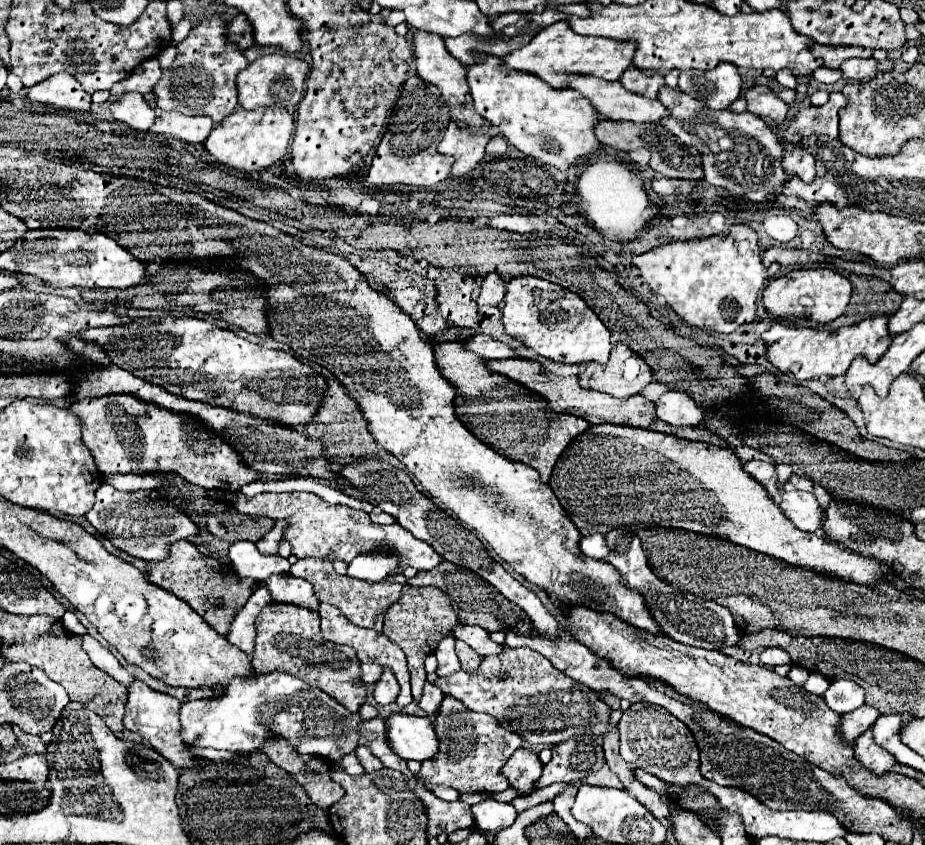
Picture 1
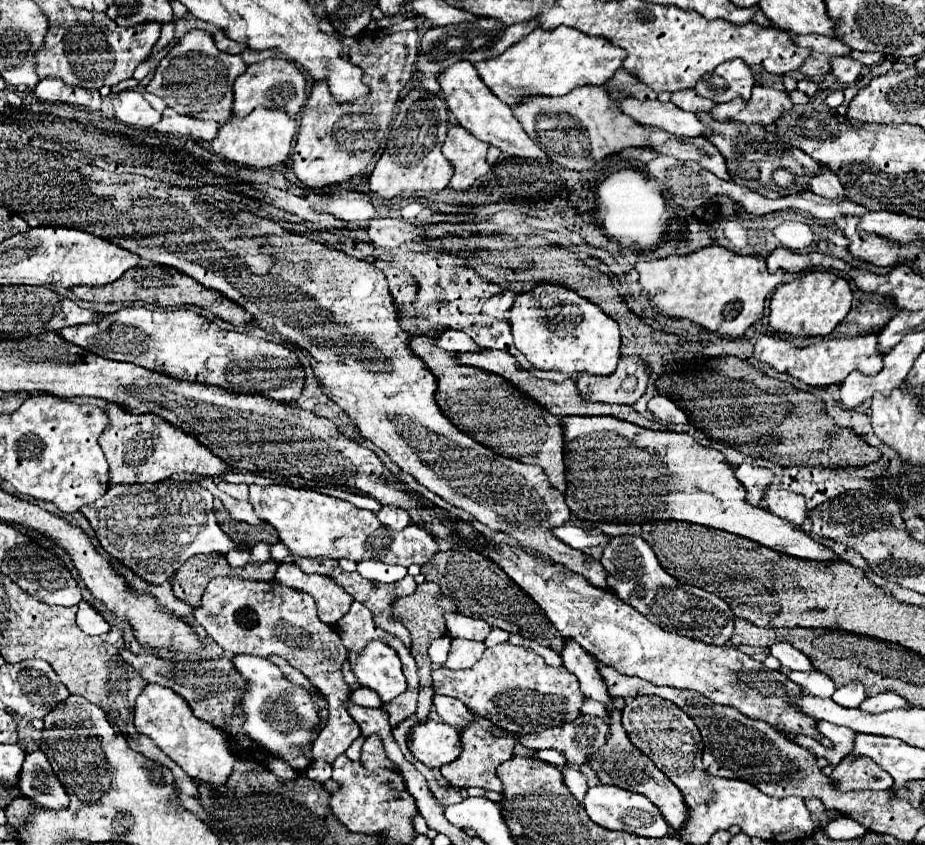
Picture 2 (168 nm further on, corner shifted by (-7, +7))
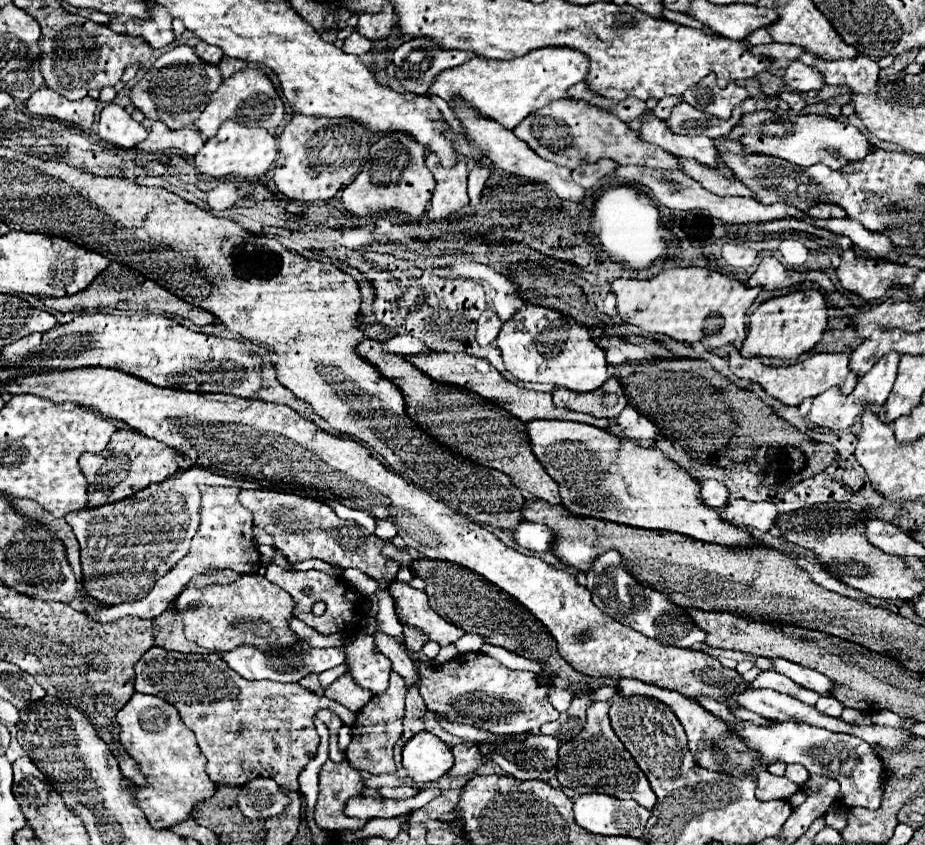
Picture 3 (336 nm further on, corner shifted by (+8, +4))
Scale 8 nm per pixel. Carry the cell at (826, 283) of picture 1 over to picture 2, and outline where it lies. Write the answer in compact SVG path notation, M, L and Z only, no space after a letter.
M807 270L797 280L781 284L769 306L769 324L775 332L791 336L825 336L847 316L853 300L851 284L831 270Z

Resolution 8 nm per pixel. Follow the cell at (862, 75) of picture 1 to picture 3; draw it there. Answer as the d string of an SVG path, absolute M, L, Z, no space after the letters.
M800 61L790 63L790 67L786 67L786 73L782 75L782 81L796 91L812 91L812 89L824 87L824 83L820 83L818 71L814 71L812 67L808 67Z

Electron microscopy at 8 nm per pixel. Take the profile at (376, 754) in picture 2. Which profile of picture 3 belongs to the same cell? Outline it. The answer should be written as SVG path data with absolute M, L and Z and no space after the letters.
M390 675L390 687L382 695L374 695L358 713L352 729L352 743L346 751L348 763L358 771L368 771L372 775L380 773L396 773L394 765L394 745L402 735L402 719L404 719L404 699L406 699L406 683L400 675Z

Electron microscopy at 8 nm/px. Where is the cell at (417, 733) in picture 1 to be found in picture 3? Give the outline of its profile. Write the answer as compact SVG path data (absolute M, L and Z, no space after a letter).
M422 731L420 735L414 735L412 741L408 741L404 745L402 757L406 773L416 783L436 781L446 775L454 765L450 745L446 745L428 731Z

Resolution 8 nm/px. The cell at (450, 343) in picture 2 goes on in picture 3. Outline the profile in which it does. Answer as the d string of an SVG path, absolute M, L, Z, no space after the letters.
M398 335L398 337L384 341L382 349L386 353L396 353L396 355L404 355L404 357L410 353L428 353L428 349L424 347L424 343L420 343L420 339L406 337L406 335Z

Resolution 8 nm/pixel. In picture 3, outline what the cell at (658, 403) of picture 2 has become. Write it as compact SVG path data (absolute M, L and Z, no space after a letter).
M624 407L622 413L618 415L618 427L622 429L624 437L628 439L636 439L636 441L644 441L644 439L654 439L658 429L654 423L650 423L644 415L640 415L634 407Z

